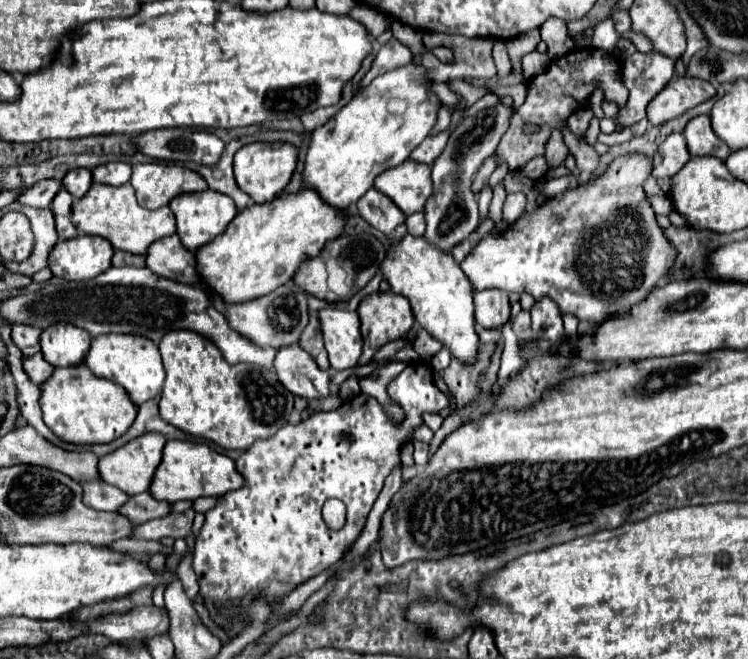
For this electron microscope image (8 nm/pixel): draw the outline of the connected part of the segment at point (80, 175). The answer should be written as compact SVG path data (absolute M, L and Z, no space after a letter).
M78 167L66 173L66 177L62 179L62 187L76 199L80 199L82 195L86 195L86 191L92 185L92 173L86 167Z

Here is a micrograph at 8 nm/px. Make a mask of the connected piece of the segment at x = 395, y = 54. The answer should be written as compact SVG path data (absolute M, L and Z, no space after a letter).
M392 37L384 47L380 47L380 51L376 53L374 61L372 61L372 69L366 73L366 77L362 79L362 85L360 87L366 87L374 77L398 67L398 65L406 65L412 61L412 53L410 49L396 41L396 37Z

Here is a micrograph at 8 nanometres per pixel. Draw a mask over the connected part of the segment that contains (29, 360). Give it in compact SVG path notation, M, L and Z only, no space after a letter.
M34 353L34 355L26 357L24 359L24 369L26 369L30 381L36 383L36 385L42 385L54 371L54 367L42 357L42 353Z

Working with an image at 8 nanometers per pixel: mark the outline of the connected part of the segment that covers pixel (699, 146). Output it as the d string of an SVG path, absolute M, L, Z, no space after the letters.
M698 115L688 121L684 129L684 137L688 143L690 155L718 155L720 159L726 159L730 155L730 149L718 139L710 127L708 115Z

